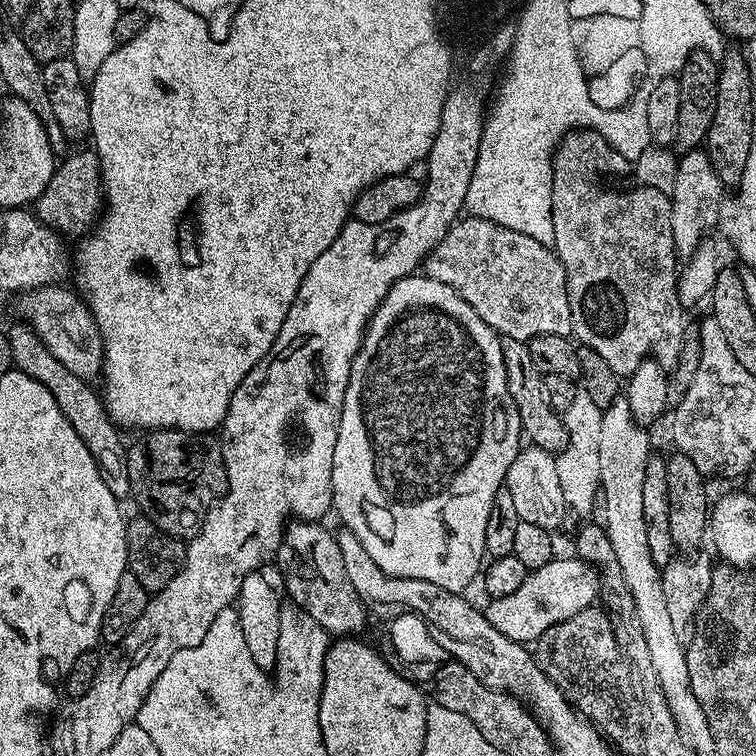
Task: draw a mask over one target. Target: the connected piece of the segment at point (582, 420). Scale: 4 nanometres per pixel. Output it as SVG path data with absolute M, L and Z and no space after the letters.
M582 390L577 391L574 402L563 414L563 422L568 431L568 444L560 452L555 453L558 466L558 482L562 486L562 498L565 509L587 517L592 511L594 502L601 495L600 467L598 466L598 437L602 434L601 408L594 406L590 398Z

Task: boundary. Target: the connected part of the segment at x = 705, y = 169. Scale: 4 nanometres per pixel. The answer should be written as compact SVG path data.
M703 147L692 148L679 157L676 165L676 177L670 193L672 213L670 214L670 230L676 255L687 258L701 247L704 235L715 229L722 220L722 205L725 203L726 185L718 178L714 166L710 162L707 151Z

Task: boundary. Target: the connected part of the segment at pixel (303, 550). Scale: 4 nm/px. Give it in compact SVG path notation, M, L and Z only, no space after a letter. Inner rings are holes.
M293 519L284 529L284 536L274 557L274 564L280 567L280 576L284 579L283 591L295 607L301 608L318 626L322 626L329 634L336 638L352 638L364 628L364 601L356 596L354 586L350 586L350 578L346 578L346 566L342 566L342 558L338 550L336 537L323 528L323 523L310 520Z

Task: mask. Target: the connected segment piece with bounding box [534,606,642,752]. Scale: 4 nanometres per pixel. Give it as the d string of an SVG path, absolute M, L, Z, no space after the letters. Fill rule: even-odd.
M603 607L587 608L582 610L582 614L574 614L574 618L566 618L566 622L550 626L550 630L546 630L546 634L542 634L534 642L534 655L536 664L544 671L546 678L557 684L571 700L572 707L581 712L586 720L592 721L619 751L621 748L624 752L632 752L641 747L642 712L638 707L638 688L634 683L634 673L629 661L620 652L614 638L614 626Z

